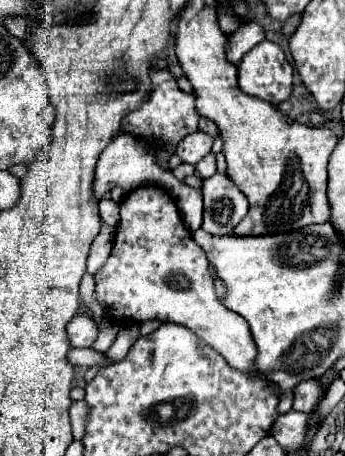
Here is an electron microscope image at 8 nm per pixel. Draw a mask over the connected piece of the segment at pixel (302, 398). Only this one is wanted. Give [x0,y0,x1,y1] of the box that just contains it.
[293,378,325,412]

